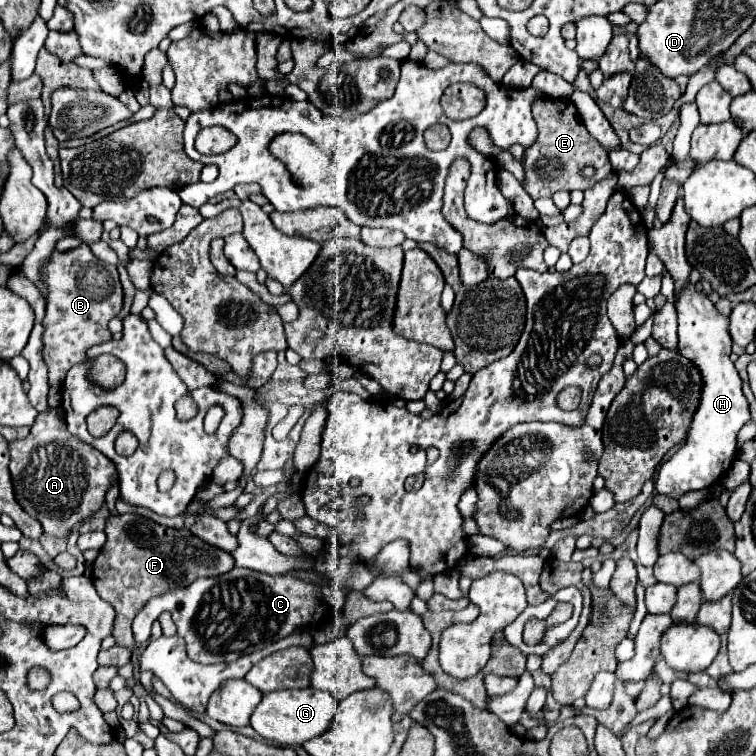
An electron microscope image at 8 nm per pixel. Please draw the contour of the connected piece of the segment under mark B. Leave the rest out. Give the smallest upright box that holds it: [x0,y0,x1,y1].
[44,245,124,387]

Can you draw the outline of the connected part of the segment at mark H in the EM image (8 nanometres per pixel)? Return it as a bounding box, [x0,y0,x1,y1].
[654,283,750,497]

